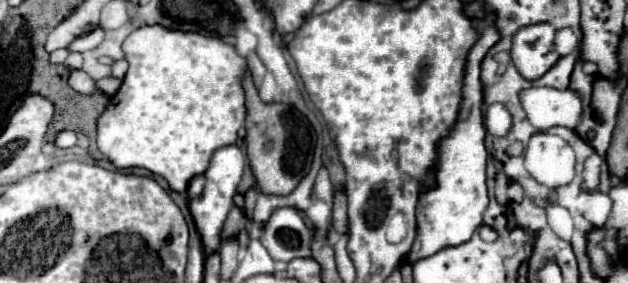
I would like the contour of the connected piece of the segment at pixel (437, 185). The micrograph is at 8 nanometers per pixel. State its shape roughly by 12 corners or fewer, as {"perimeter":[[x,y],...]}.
{"perimeter":[[468,54],[454,130],[420,192],[410,262],[470,240],[488,206],[480,62]]}

